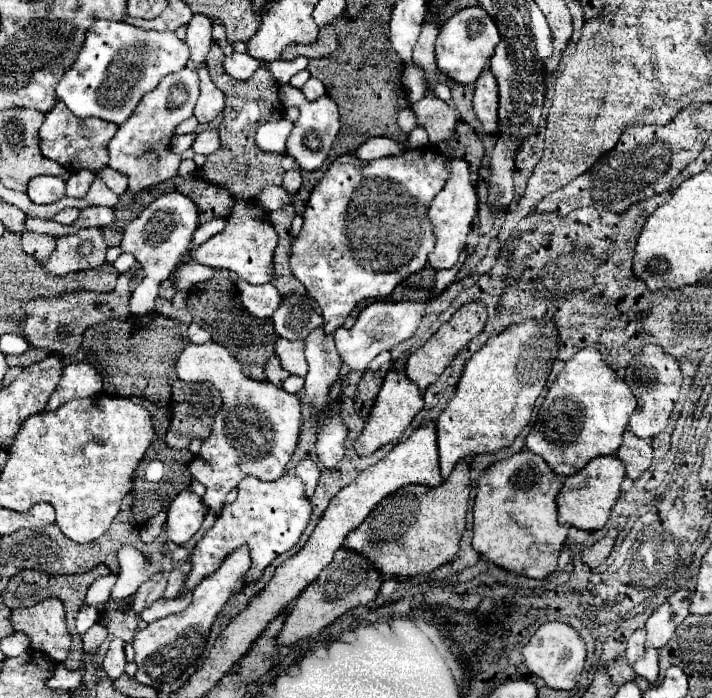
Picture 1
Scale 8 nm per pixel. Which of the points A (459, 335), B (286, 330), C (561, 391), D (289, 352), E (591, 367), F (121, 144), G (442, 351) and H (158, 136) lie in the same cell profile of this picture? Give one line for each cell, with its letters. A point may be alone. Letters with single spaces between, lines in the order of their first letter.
A G
B
C E
D
F H

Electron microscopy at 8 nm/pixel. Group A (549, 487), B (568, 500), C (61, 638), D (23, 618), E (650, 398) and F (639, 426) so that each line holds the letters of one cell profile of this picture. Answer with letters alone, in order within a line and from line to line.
A
B
C D
E F

